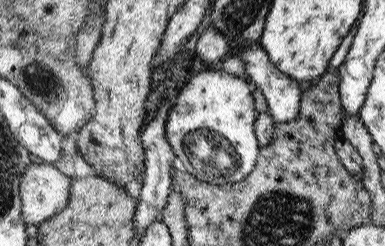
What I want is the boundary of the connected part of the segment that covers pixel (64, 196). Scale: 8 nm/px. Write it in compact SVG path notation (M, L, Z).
M35 163L22 180L24 218L39 226L69 206L74 177L67 176L53 163Z

